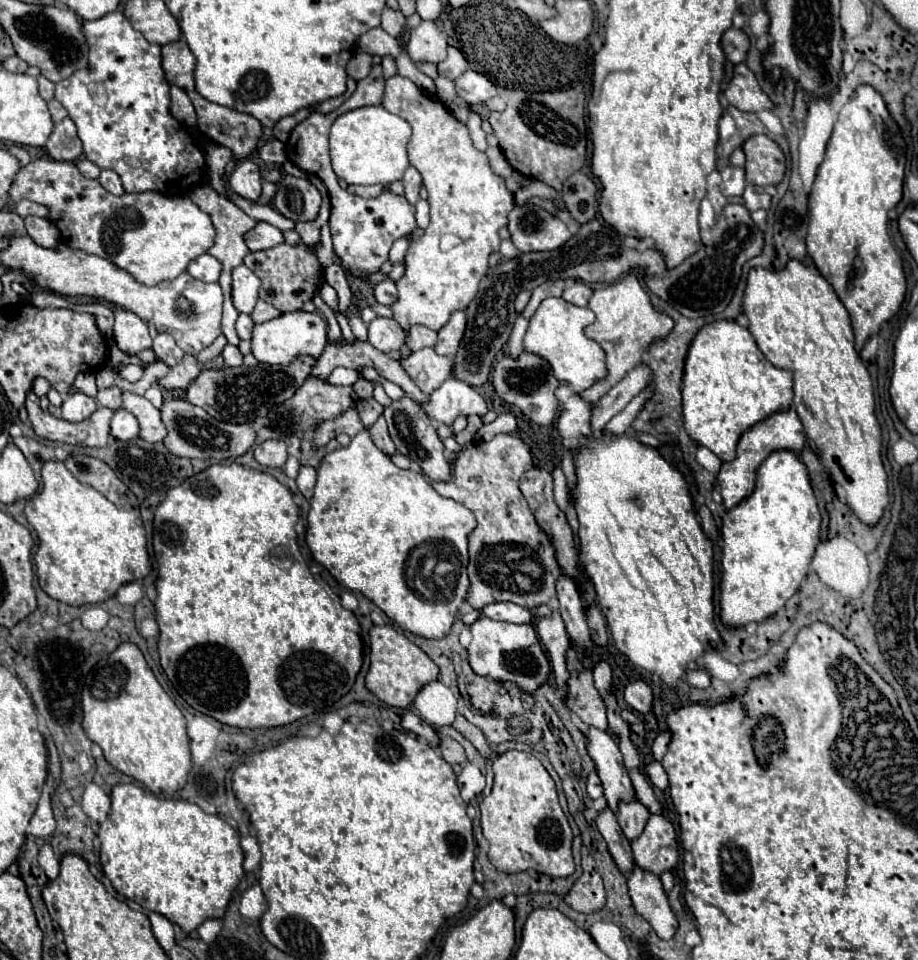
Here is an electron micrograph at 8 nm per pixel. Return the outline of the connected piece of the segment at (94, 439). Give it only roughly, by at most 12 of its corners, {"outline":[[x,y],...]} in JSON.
{"outline":[[29,391],[25,407],[39,437],[105,447],[113,411],[99,407],[83,423],[45,413]]}

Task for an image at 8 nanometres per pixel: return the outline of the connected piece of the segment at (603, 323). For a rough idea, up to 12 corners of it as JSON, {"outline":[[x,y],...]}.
{"outline":[[635,275],[597,289],[585,329],[607,353],[595,403],[643,361],[673,319]]}

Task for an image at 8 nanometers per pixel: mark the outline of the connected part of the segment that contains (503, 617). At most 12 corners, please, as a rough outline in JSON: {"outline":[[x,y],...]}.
{"outline":[[493,603],[481,613],[495,621],[533,621],[529,609],[513,603]]}

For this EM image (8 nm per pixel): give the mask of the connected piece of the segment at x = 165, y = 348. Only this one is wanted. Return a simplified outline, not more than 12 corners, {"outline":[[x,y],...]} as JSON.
{"outline":[[157,333],[153,351],[167,365],[177,365],[181,347],[169,333]]}

